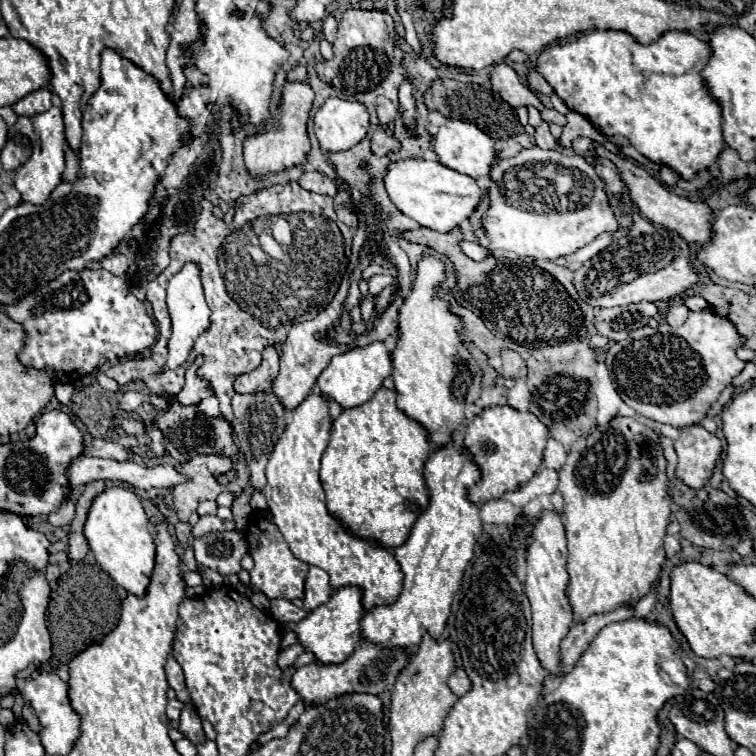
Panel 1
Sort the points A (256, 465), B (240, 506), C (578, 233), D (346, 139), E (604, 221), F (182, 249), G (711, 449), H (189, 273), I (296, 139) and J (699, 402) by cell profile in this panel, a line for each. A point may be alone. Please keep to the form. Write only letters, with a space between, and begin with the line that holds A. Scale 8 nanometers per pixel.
A
B
C E
D
F
G
H
I
J

